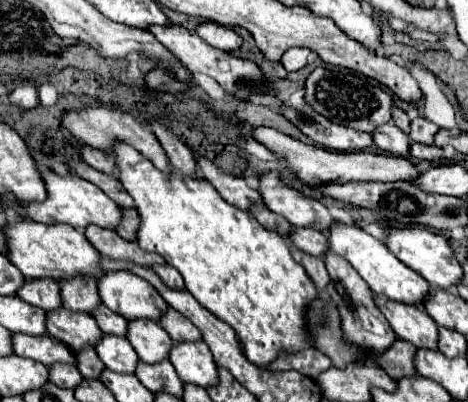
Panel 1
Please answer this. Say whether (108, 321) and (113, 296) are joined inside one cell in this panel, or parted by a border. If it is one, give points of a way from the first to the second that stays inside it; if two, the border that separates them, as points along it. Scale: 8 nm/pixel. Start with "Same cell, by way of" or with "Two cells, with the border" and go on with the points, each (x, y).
Two cells, with the border (102, 304), (109, 307), (111, 311), (119, 313), (119, 315), (122, 315), (123, 317), (125, 317), (125, 319), (128, 319), (128, 321)

